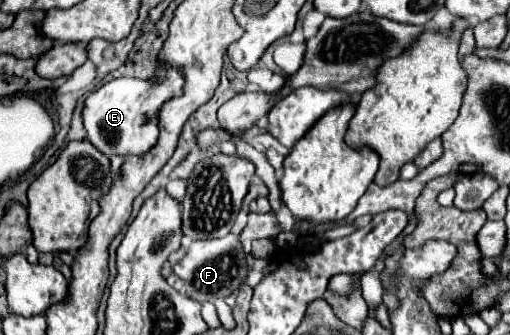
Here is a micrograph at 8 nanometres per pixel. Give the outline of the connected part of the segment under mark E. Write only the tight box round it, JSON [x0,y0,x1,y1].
[83,68,185,156]

